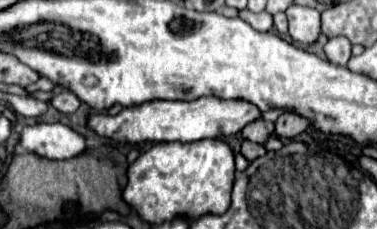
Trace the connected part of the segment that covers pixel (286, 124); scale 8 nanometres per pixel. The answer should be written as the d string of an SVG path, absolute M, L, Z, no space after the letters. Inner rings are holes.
M282 113L274 123L274 133L280 139L292 139L298 133L302 133L308 127L308 119L296 115L296 113Z

